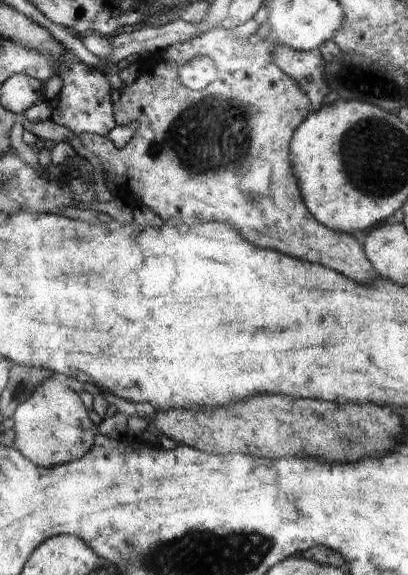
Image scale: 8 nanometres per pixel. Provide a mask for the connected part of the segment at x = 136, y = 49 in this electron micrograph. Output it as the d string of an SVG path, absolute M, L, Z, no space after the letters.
M184 20L169 21L160 27L140 27L130 31L130 33L121 33L115 38L110 38L110 43L114 45L114 53L110 59L99 59L96 71L103 71L102 61L118 64L122 59L130 55L140 55L147 53L161 54L161 51L177 43L184 43L196 37L199 32L196 31L199 23L186 23Z

